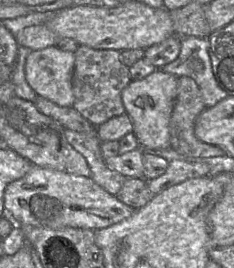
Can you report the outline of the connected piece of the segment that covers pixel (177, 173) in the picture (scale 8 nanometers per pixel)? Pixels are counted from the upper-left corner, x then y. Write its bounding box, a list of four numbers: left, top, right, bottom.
[147,160,212,195]

